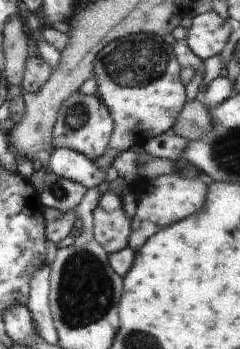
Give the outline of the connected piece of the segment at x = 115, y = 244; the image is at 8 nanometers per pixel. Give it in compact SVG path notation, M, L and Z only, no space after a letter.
M106 190L93 210L93 215L94 238L108 255L128 246L132 220L125 213L121 196Z

